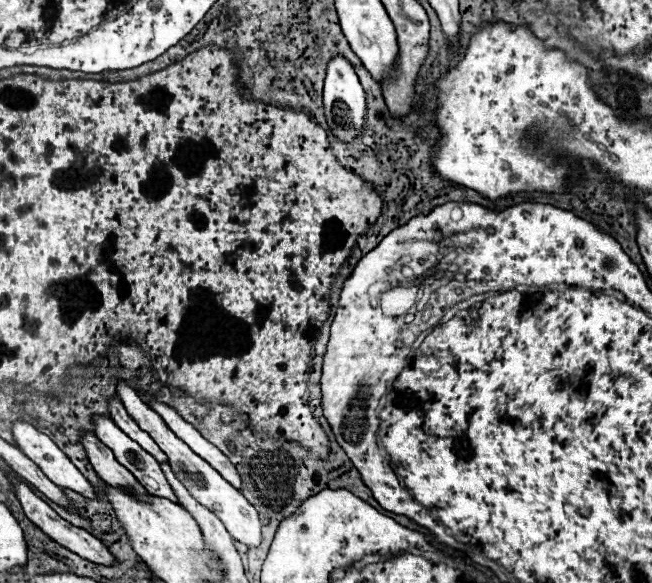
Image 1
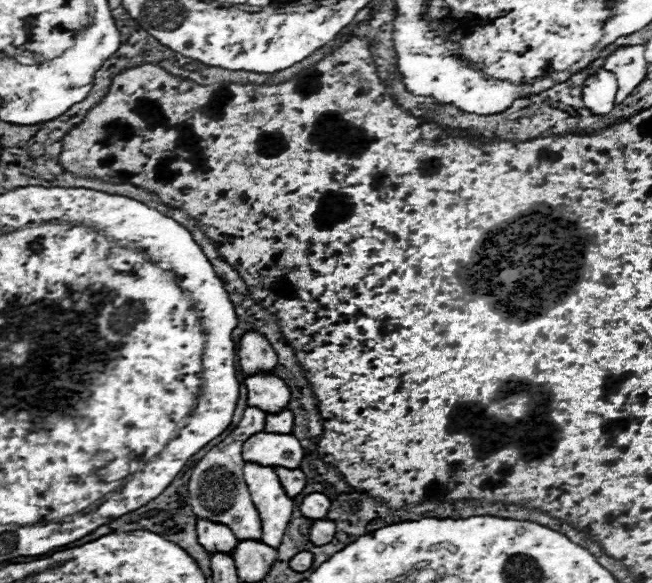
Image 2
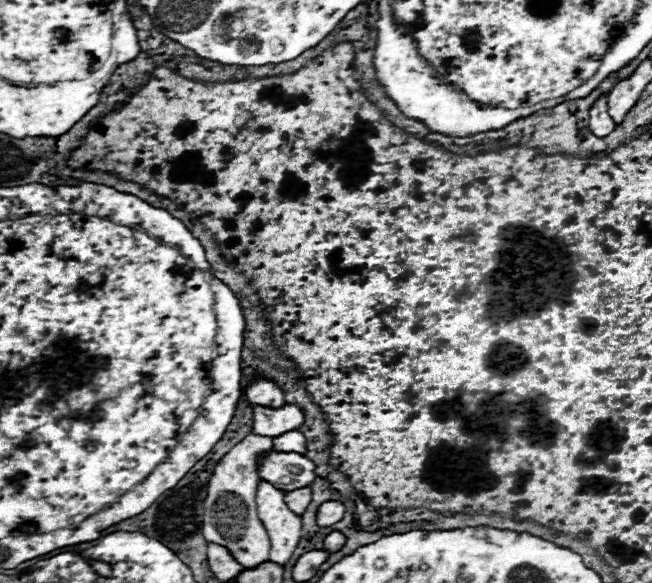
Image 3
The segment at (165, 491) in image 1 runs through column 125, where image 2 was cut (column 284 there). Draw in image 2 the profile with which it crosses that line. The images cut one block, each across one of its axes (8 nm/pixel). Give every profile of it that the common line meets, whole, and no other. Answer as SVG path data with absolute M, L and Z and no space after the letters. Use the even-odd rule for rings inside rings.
M260 432L250 436L242 446L242 458L262 462L264 466L300 466L304 452L294 434Z

